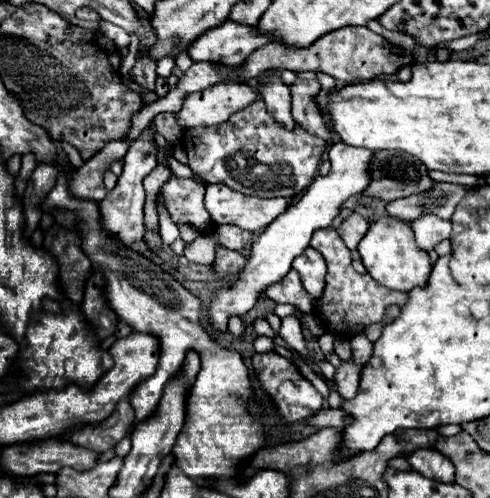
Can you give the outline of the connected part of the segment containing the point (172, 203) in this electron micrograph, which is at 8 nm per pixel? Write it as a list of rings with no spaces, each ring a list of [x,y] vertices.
[[[170,176],[170,180],[160,188],[158,200],[162,202],[174,224],[188,224],[200,234],[212,234],[212,220],[204,208],[204,186],[188,180]]]

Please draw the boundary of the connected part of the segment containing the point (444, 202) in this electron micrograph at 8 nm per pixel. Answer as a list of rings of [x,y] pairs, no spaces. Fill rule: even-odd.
[[[434,182],[430,190],[416,192],[406,198],[398,198],[388,202],[386,210],[392,218],[412,222],[424,214],[434,214],[438,218],[450,220],[456,204],[466,196],[468,188],[462,184],[450,184],[450,182]]]

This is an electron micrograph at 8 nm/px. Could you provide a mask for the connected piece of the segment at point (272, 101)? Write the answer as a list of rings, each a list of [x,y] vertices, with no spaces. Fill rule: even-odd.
[[[260,76],[260,94],[266,102],[268,114],[282,124],[284,128],[294,128],[296,122],[292,120],[292,96],[290,88],[276,76]]]

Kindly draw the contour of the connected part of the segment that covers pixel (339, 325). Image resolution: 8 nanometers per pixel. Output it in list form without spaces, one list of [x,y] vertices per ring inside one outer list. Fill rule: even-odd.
[[[324,228],[314,232],[310,246],[314,250],[318,250],[328,266],[328,274],[326,274],[326,286],[322,296],[316,300],[312,314],[320,320],[322,328],[326,332],[344,336],[344,338],[352,338],[358,326],[370,326],[376,324],[384,318],[384,312],[388,306],[396,304],[396,306],[404,306],[408,302],[408,292],[398,292],[398,290],[390,290],[382,284],[378,284],[368,272],[366,274],[358,274],[352,268],[352,256],[350,250],[346,248],[346,244],[342,242],[342,238],[338,236],[338,232],[334,228]]]

